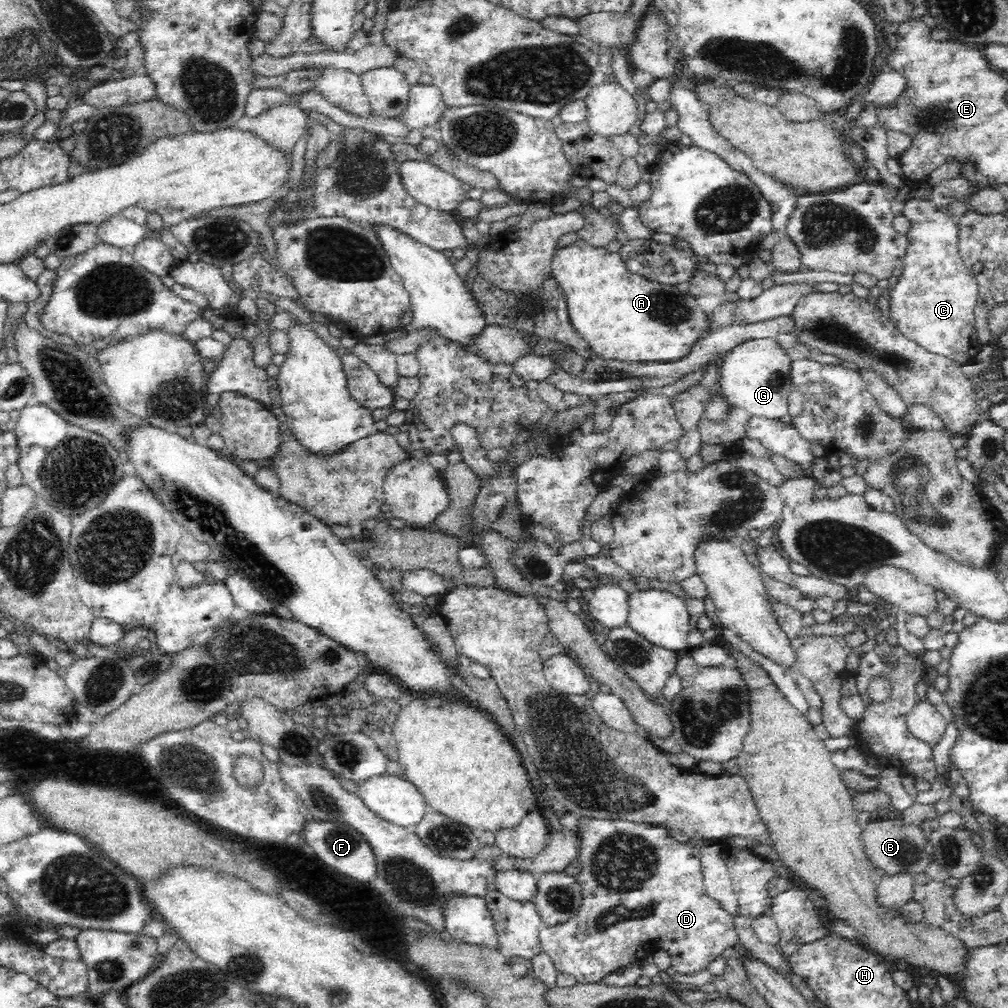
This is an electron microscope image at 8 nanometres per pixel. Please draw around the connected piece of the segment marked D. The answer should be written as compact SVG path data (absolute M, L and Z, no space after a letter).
M581 817L578 822L578 831L580 831L580 867L578 873L578 881L582 885L583 901L580 908L575 912L574 916L564 922L564 924L556 924L552 926L542 925L539 928L539 939L541 942L541 952L548 954L552 963L556 965L558 972L570 974L580 983L600 983L601 980L613 972L630 963L638 963L643 961L643 957L647 956L652 949L663 949L668 951L672 958L671 966L674 971L680 974L692 974L706 969L708 964L712 963L716 958L721 956L721 952L738 944L739 936L735 931L735 924L732 916L728 915L722 907L706 895L703 870L701 866L702 854L701 850L696 848L692 842L676 842L674 838L668 835L668 829L659 825L636 823L630 820L603 820Z

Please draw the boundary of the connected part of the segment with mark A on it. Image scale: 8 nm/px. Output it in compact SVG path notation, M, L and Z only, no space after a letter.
M580 238L555 250L551 271L567 296L572 326L598 357L630 362L673 362L690 354L692 348L710 332L710 316L698 305L695 296L680 290L679 286L662 284L630 272L619 252L596 248Z

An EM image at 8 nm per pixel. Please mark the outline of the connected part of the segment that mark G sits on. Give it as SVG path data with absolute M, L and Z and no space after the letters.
M766 337L744 342L726 353L723 359L719 394L731 408L744 408L754 417L776 421L789 415L791 358L775 339Z

